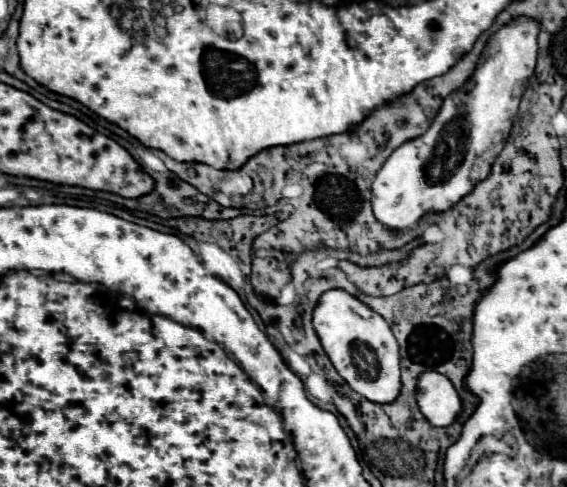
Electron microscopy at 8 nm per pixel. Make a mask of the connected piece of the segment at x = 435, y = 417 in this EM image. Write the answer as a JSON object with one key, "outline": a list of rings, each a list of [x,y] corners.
{"outline":[[[432,370],[418,376],[416,402],[432,426],[450,426],[462,410],[462,402],[452,382]]]}

